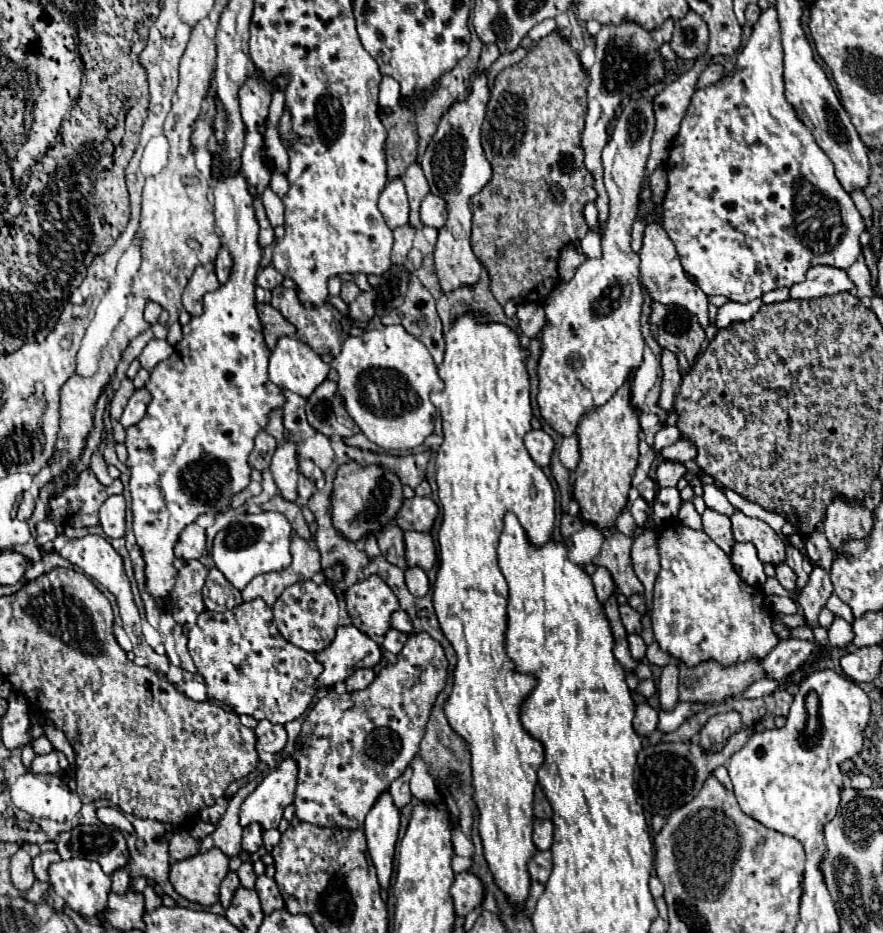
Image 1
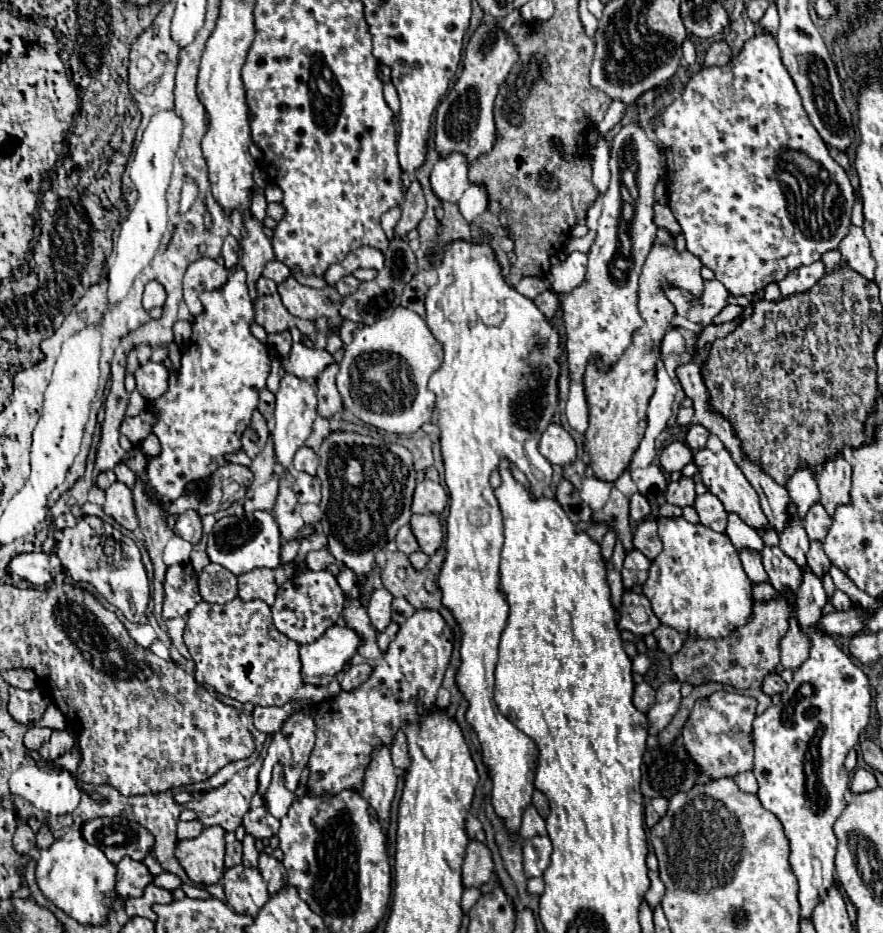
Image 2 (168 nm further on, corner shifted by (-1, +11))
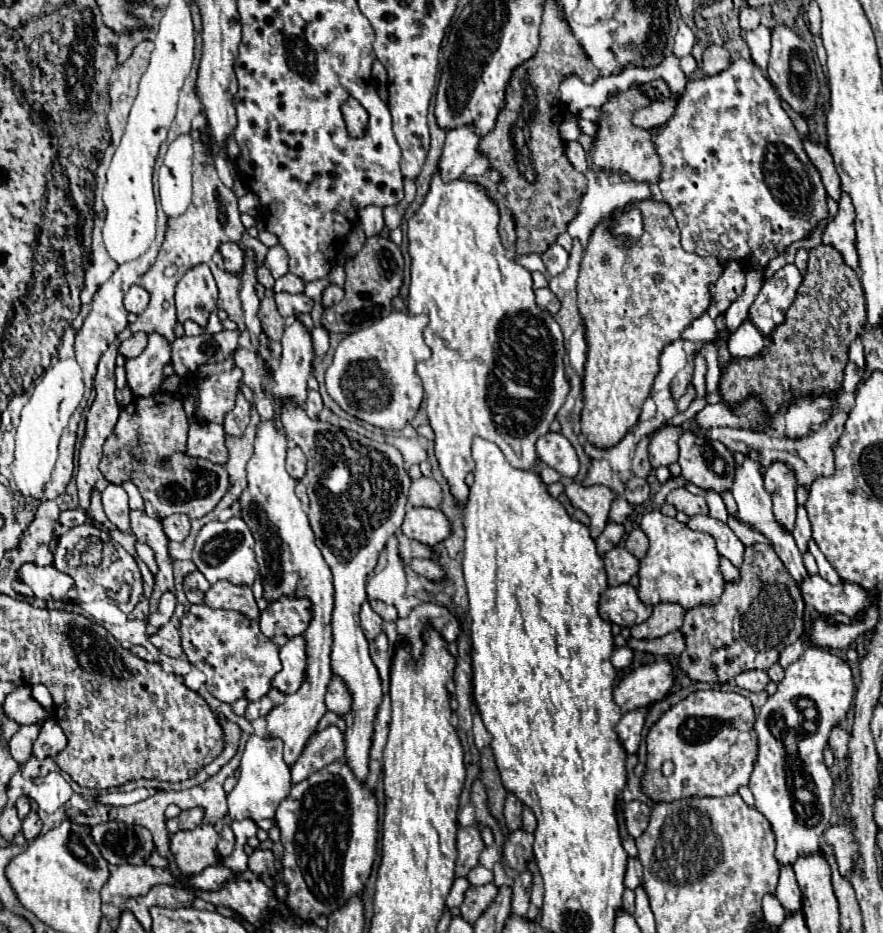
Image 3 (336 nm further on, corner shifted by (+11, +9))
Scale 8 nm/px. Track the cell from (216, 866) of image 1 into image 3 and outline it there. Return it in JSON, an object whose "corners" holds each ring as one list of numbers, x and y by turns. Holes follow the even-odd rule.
{"corners":[[202,822,194,830,180,830,170,838,170,850,182,874,200,874,208,866,218,866,216,852,220,834,212,824]]}

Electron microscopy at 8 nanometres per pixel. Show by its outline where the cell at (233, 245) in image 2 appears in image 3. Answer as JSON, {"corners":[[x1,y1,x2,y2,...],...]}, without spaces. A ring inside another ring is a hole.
{"corners":[[236,242,220,244,220,254,224,258,224,266,228,272,238,274,244,268,244,250]]}

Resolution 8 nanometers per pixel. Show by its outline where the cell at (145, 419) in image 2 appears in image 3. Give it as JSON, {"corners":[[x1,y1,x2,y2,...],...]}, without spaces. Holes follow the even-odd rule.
{"corners":[[158,390,146,398,136,398,132,404,122,408,114,432,104,442,102,460,98,466,102,476,112,484,134,482,146,502,148,516,156,516,160,520,176,512,184,512,190,520,206,516,226,494,226,490,230,488,230,480,226,470,220,464,214,464,204,458,192,458,184,452,186,440,188,440,188,426,190,426,190,420,182,410,182,402,178,402,178,398,172,392]]}

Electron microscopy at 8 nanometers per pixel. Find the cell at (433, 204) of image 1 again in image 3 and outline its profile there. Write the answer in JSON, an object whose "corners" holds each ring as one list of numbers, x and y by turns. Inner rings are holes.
{"corners":[[466,124,460,128,448,130,444,152,442,152,442,158,438,162,438,168,440,168,444,182,456,180,464,174,466,166,478,154,478,142,480,142,480,136,476,134,474,124]]}

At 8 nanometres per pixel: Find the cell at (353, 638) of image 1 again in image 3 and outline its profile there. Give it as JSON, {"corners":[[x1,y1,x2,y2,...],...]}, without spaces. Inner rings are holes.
{"corners":[[302,636,292,638,280,648,282,670,274,676,274,688,282,694,294,694,300,688,306,672,306,642]]}

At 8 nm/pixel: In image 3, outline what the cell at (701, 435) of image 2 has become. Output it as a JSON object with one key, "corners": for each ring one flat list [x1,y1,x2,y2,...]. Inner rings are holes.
{"corners":[[834,412,826,424,818,426,816,430,812,430,808,436,804,438,788,438,788,436,770,436,766,432,754,432,754,430,744,430,744,428,712,428,706,432,708,438,722,442,726,448,730,448,732,452,742,452,758,462,764,464,764,468,768,468,772,462,782,460,786,462,794,474,800,486,810,488,810,484,820,478,820,476,830,476,834,474,834,446,838,442,838,438,842,436,844,430,844,422,846,422,848,414,846,412]]}

